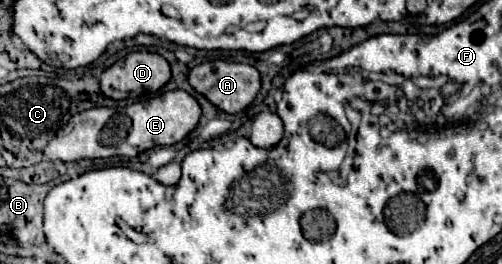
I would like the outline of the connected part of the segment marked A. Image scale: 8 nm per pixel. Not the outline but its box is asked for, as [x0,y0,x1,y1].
[189,60,261,114]

